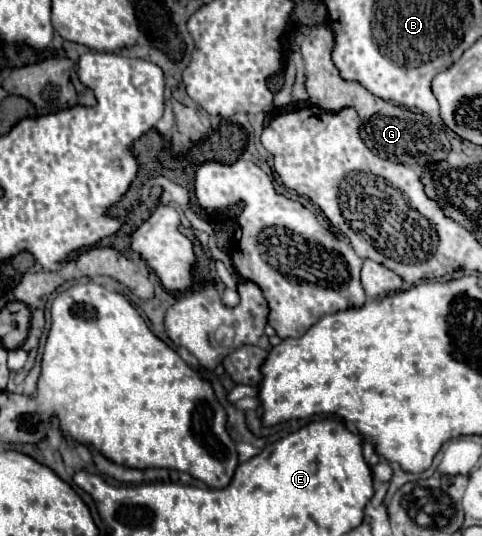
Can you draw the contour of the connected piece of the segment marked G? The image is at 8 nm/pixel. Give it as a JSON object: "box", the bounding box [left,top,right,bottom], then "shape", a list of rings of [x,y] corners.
{"box":[300,25,450,169],"shape":[[[314,25],[310,29],[310,35],[300,45],[306,73],[308,73],[306,89],[314,105],[320,105],[328,111],[340,111],[346,105],[354,107],[364,121],[362,123],[364,143],[370,147],[372,153],[376,151],[376,155],[382,159],[390,159],[394,163],[420,169],[420,167],[436,165],[448,157],[450,139],[444,131],[434,129],[432,121],[426,115],[414,113],[400,105],[392,105],[384,101],[374,93],[368,93],[368,89],[364,89],[358,81],[344,81],[332,61],[332,49],[334,49],[334,33],[326,25]]]}

